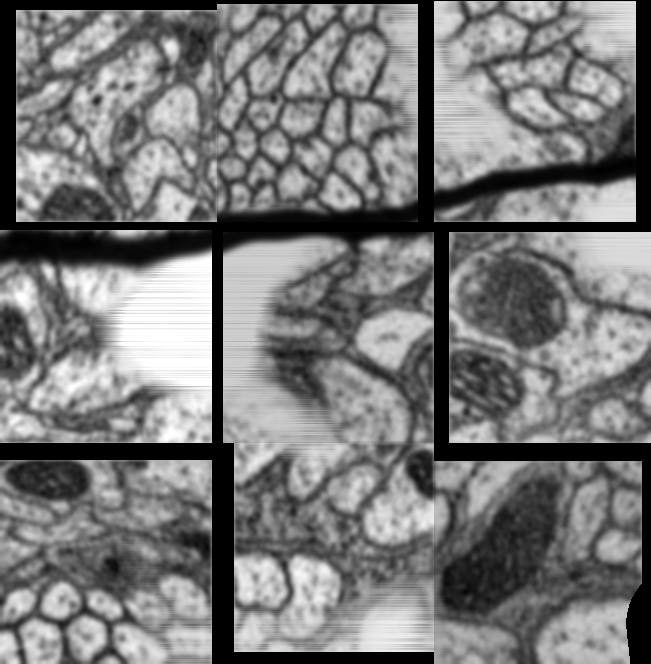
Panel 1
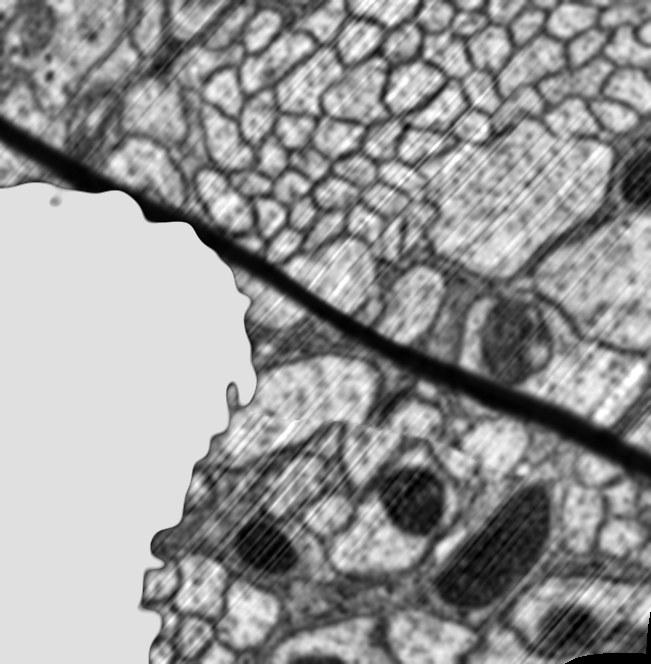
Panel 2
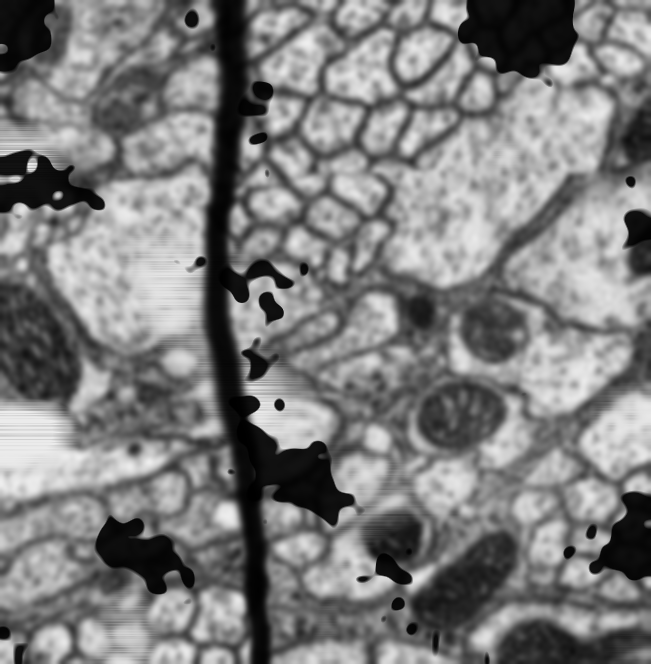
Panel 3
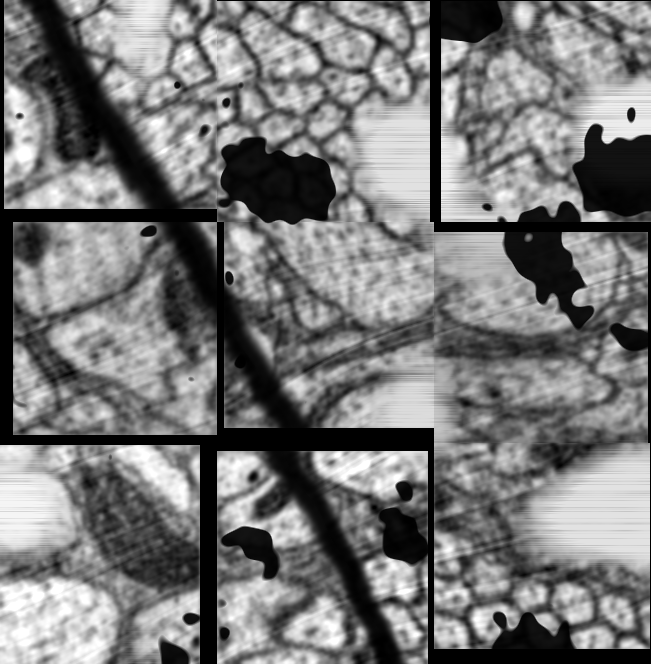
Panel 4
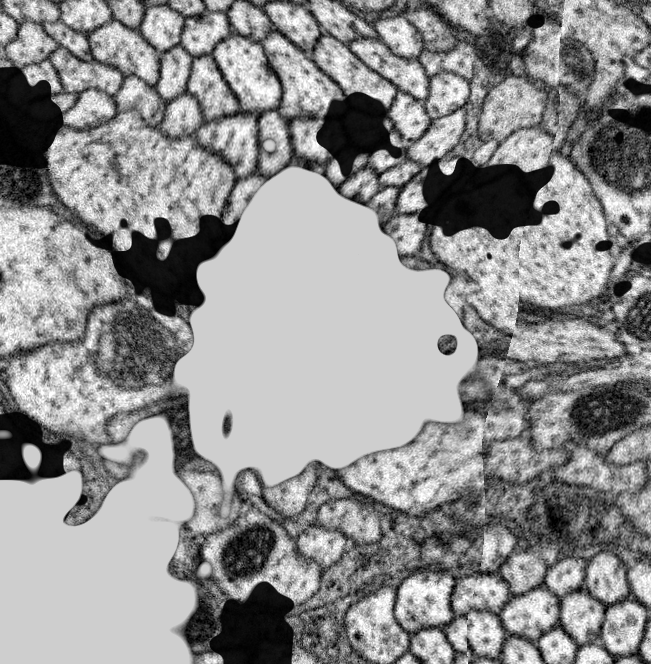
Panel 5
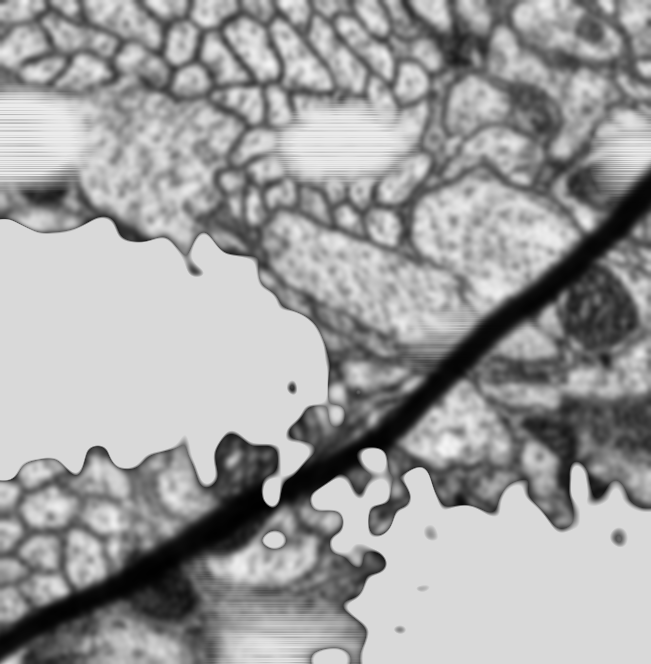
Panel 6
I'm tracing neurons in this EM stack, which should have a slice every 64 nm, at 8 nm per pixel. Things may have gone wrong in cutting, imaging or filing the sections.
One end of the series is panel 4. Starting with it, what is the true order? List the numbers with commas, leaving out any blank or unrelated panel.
4, 1, 5, 6, 2, 3

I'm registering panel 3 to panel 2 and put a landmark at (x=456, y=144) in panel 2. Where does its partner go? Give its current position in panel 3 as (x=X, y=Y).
(x=458, y=114)

